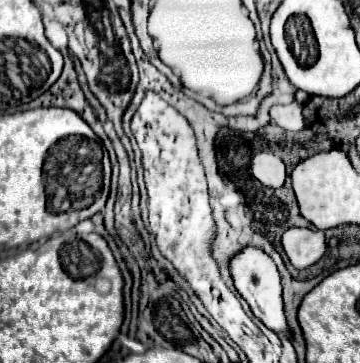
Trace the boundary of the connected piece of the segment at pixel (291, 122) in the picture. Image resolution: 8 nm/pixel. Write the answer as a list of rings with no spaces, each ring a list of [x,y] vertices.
[[[297,102],[289,104],[289,106],[273,106],[271,108],[271,120],[289,132],[301,132],[305,128],[303,106],[299,106]]]

